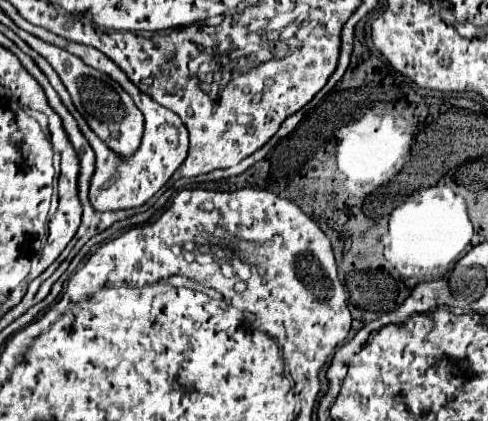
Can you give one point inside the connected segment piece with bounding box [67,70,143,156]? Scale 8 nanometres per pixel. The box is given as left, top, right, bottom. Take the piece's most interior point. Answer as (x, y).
(108, 109)

